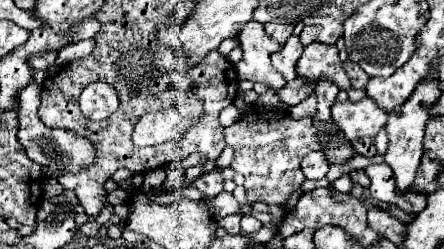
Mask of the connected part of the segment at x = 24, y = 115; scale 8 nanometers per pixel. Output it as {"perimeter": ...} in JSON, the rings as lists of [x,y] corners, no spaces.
{"perimeter":[[[30,82],[18,96],[18,120],[20,120],[20,128],[18,128],[18,140],[20,144],[26,148],[26,154],[30,160],[34,160],[40,166],[48,166],[50,174],[56,178],[58,172],[62,168],[66,168],[66,172],[80,172],[82,168],[90,166],[96,162],[96,146],[92,142],[88,142],[86,138],[78,136],[76,132],[64,130],[64,128],[48,128],[44,126],[44,122],[38,118],[38,106],[40,106],[40,86],[36,82]]]}

